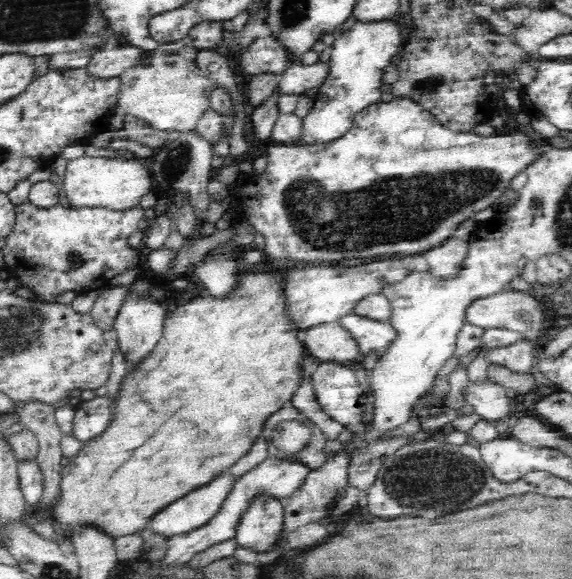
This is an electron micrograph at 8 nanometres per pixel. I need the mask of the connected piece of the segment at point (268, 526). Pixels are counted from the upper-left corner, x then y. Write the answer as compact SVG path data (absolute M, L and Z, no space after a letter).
M261 491L253 495L238 517L235 543L238 546L267 551L281 531L283 500Z

